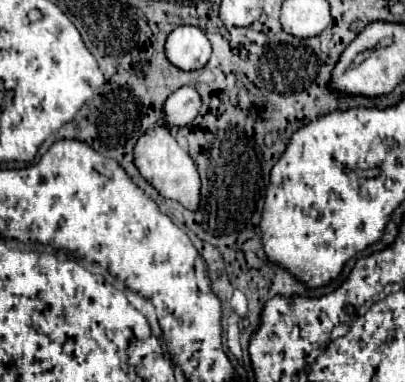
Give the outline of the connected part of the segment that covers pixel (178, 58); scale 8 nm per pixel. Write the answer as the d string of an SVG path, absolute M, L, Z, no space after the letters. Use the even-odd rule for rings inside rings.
M178 26L166 40L166 56L180 70L200 70L210 60L210 42L200 28Z

